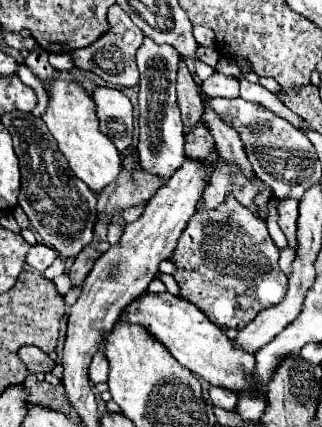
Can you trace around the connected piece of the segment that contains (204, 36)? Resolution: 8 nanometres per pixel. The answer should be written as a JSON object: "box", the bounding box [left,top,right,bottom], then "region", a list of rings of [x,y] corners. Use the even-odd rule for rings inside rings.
{"box":[193,27,215,47],"region":[[[193,27],[195,41],[203,47],[215,47],[215,33],[209,27]]]}

